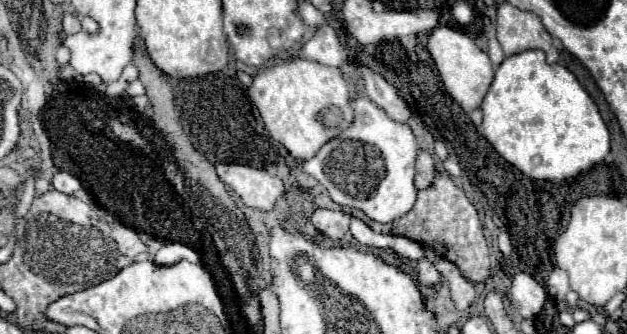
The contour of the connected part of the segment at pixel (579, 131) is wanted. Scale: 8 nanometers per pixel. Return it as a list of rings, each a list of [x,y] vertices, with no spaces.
[[[542,50],[506,58],[482,102],[484,136],[524,176],[558,183],[588,172],[610,152],[610,132],[598,106],[561,63],[548,64]]]

